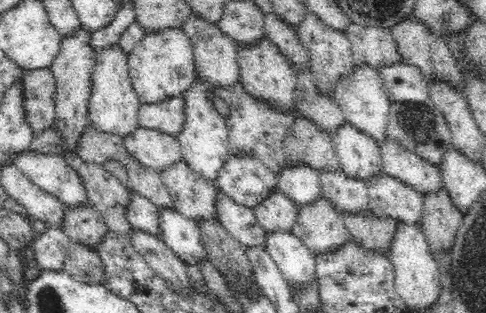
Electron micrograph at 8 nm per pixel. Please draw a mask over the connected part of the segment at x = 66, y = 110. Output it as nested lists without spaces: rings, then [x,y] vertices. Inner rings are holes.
[[[84,26],[76,33],[63,37],[58,57],[51,65],[57,86],[55,96],[55,119],[53,125],[58,128],[65,142],[64,153],[78,153],[78,140],[89,124],[89,99],[91,97],[91,76],[97,59],[97,51],[90,42],[91,32]]]

